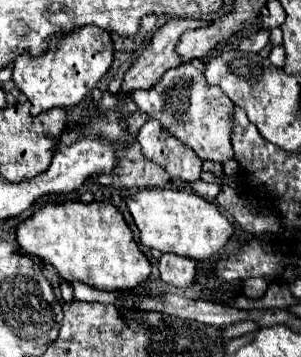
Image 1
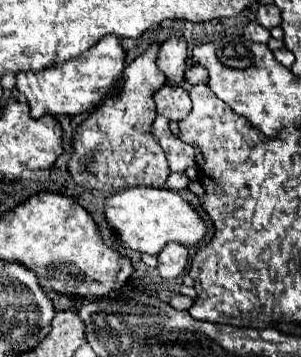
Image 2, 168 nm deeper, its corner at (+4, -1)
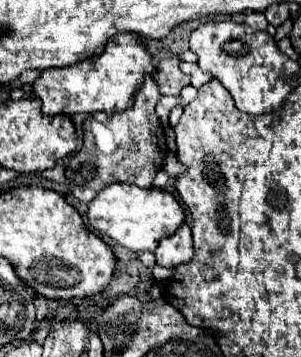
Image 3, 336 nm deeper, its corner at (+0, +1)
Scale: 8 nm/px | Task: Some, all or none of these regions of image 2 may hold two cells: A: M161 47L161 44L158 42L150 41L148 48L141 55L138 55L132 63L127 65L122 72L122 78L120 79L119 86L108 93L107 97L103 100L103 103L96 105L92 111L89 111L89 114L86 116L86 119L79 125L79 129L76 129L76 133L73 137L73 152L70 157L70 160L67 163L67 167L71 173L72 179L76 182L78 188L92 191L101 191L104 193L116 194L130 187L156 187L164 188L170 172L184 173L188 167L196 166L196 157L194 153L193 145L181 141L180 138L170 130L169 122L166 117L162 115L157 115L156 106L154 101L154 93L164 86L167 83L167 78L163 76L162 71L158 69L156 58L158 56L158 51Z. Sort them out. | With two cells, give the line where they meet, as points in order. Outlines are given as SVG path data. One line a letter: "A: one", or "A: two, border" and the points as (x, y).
A: two, border (157, 115), (151, 124), (150, 133), (162, 149), (170, 171)

